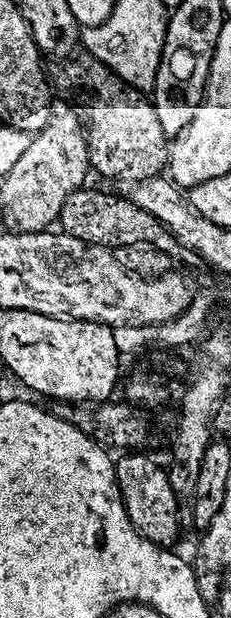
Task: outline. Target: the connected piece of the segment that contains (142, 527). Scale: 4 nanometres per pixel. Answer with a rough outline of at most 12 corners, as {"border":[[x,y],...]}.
{"border":[[143,451],[115,461],[133,527],[174,546],[181,502],[168,470]]}

